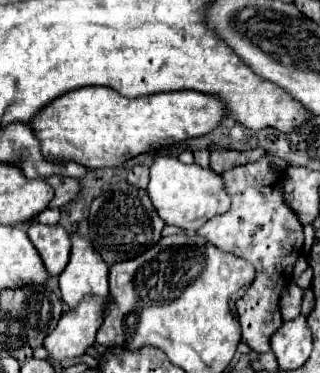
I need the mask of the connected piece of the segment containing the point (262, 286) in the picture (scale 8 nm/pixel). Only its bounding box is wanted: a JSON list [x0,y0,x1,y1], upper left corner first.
[198,154,302,352]

